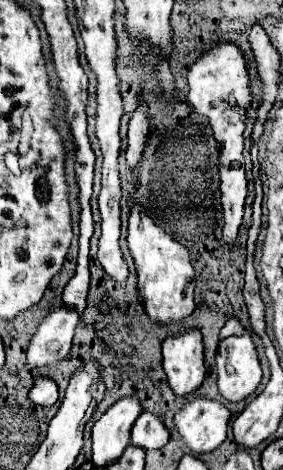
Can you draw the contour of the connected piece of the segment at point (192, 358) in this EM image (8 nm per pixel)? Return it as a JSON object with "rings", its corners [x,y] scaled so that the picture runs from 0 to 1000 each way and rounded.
{"rings":[[[700,702],[587,719],[572,732],[572,753],[594,817],[629,847],[664,843],[714,821],[728,783],[714,711]]]}

